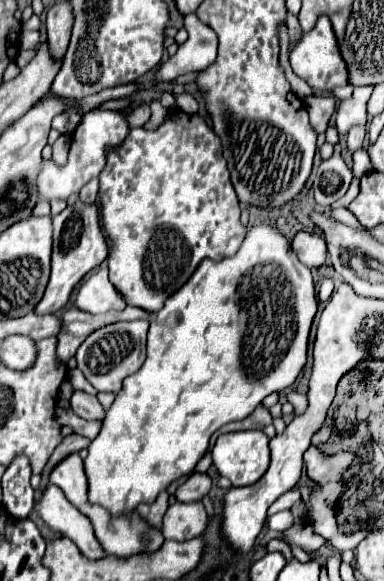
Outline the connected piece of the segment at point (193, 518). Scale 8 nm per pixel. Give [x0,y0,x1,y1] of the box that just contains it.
[163,502,207,540]

